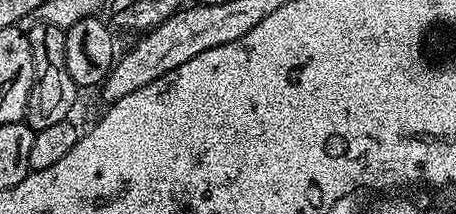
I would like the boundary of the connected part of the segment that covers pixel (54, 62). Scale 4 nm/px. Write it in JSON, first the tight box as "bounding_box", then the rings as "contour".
{"bounding_box":[24,20,79,128],"contour":[[[37,20],[27,28],[31,58],[33,59],[33,85],[27,102],[24,123],[30,128],[46,128],[55,126],[55,122],[70,119],[69,111],[77,100],[79,89],[67,70],[67,38],[66,29],[52,20]]]}

